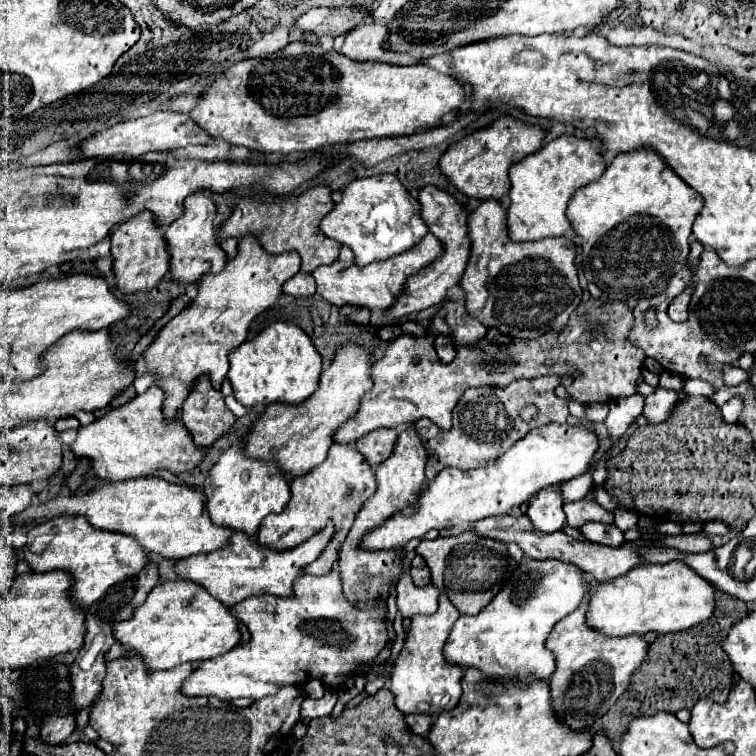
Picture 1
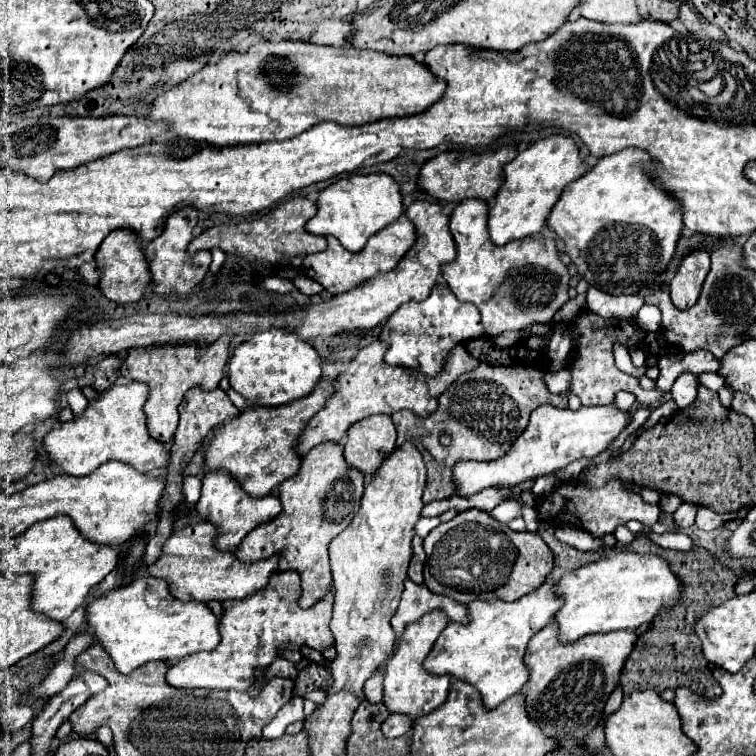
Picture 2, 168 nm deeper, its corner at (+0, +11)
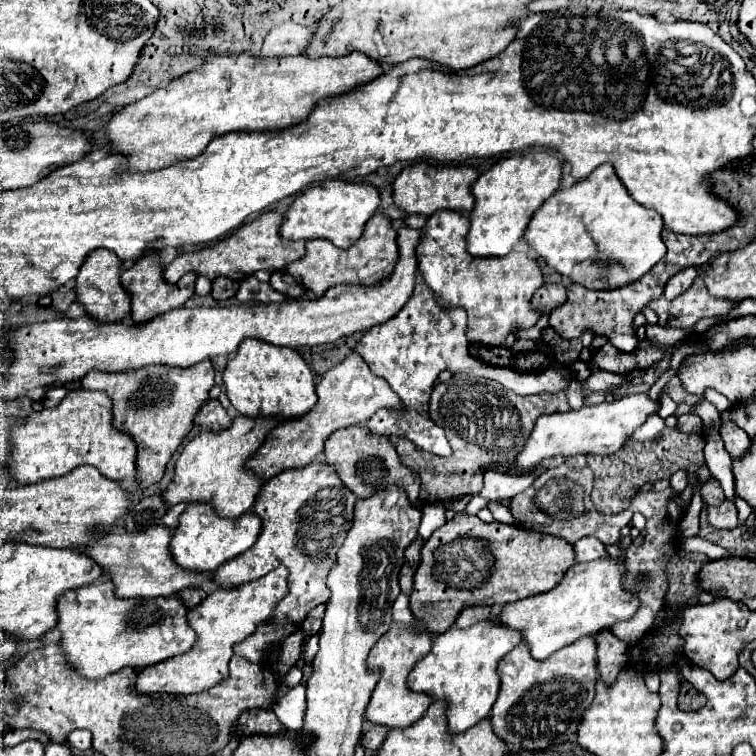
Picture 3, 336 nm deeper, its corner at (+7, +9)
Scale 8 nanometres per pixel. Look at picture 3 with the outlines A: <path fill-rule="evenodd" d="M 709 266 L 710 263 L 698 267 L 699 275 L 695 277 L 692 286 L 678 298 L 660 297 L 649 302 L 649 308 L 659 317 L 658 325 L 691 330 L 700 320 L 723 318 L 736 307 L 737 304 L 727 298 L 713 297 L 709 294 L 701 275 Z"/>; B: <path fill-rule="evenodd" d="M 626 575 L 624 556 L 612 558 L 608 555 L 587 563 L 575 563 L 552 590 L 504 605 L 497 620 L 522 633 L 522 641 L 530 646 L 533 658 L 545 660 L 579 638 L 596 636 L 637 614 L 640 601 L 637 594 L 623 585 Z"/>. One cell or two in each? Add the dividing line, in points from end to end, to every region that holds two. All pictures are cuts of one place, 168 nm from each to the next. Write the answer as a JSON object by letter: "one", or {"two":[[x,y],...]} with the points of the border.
{"A":"one","B":"one"}

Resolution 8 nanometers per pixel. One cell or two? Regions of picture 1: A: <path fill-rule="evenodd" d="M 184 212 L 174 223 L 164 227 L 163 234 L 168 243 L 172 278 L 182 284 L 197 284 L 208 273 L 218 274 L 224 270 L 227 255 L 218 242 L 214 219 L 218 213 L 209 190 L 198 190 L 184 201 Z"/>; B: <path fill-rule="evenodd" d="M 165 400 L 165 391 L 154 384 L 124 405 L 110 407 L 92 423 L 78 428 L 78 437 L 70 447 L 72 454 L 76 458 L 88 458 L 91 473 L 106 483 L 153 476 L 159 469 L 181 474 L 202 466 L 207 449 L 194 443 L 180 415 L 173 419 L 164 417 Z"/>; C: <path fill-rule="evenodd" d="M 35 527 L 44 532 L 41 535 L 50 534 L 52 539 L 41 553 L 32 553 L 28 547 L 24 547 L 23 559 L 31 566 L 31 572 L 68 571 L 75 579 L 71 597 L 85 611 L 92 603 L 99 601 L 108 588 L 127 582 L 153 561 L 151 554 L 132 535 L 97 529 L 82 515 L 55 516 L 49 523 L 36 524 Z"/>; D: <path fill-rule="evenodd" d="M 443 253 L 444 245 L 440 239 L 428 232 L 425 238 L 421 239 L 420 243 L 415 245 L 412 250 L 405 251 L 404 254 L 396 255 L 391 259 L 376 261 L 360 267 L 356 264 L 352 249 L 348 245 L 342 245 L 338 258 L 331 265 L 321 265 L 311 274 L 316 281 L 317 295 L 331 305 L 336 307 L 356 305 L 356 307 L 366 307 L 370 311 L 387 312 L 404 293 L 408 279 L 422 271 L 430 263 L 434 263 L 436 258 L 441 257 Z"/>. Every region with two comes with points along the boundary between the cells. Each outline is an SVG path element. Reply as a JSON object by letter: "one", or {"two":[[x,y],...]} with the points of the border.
{"A":"one","B":"one","C":"one","D":"one"}

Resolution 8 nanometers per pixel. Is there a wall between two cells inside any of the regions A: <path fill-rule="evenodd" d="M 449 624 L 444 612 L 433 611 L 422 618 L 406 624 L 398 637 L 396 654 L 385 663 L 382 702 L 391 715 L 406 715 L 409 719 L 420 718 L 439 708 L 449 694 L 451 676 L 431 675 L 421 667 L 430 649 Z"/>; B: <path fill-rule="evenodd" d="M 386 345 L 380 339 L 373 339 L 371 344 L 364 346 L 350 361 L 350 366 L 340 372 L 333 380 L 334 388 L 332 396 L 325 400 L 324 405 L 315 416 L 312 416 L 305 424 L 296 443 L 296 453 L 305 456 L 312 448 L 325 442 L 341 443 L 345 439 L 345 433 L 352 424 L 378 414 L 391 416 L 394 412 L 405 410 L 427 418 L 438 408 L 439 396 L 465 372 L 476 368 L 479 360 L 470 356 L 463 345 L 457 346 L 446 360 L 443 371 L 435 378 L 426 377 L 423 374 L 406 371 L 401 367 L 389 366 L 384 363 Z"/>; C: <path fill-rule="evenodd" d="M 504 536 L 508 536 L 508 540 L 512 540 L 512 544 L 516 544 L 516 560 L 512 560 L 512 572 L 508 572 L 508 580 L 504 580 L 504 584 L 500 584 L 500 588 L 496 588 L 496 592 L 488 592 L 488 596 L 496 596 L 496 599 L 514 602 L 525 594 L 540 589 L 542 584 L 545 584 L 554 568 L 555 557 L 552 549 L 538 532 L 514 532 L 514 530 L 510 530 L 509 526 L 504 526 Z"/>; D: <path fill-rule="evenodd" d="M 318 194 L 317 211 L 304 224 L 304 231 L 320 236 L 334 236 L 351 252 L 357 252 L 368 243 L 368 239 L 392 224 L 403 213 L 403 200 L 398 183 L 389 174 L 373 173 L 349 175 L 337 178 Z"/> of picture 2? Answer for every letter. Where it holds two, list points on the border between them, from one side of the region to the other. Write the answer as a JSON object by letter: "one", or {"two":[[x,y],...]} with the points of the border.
{"A":"one","B":"one","C":"one","D":"one"}

